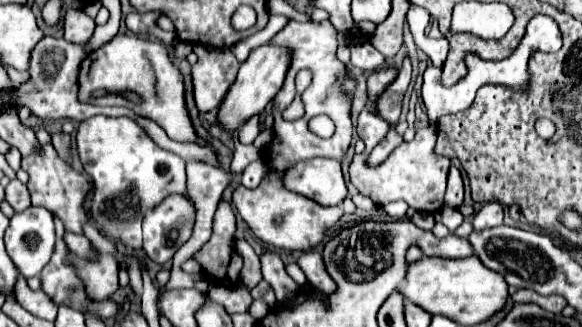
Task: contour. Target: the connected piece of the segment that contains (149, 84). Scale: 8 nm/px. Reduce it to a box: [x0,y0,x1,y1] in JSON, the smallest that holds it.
[80,34,202,142]

